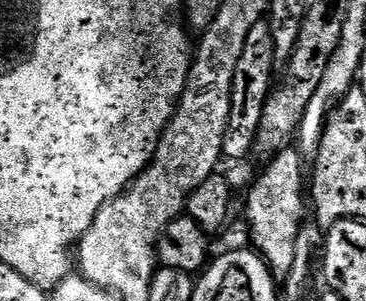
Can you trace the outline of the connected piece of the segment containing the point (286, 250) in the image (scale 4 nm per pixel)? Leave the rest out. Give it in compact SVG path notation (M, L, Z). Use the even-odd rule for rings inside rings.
M293 147L282 149L266 165L269 166L249 189L245 217L249 220L250 244L264 258L274 278L283 281L294 266L297 241L303 233L301 220L305 217L305 205L307 209L307 165L302 154Z

